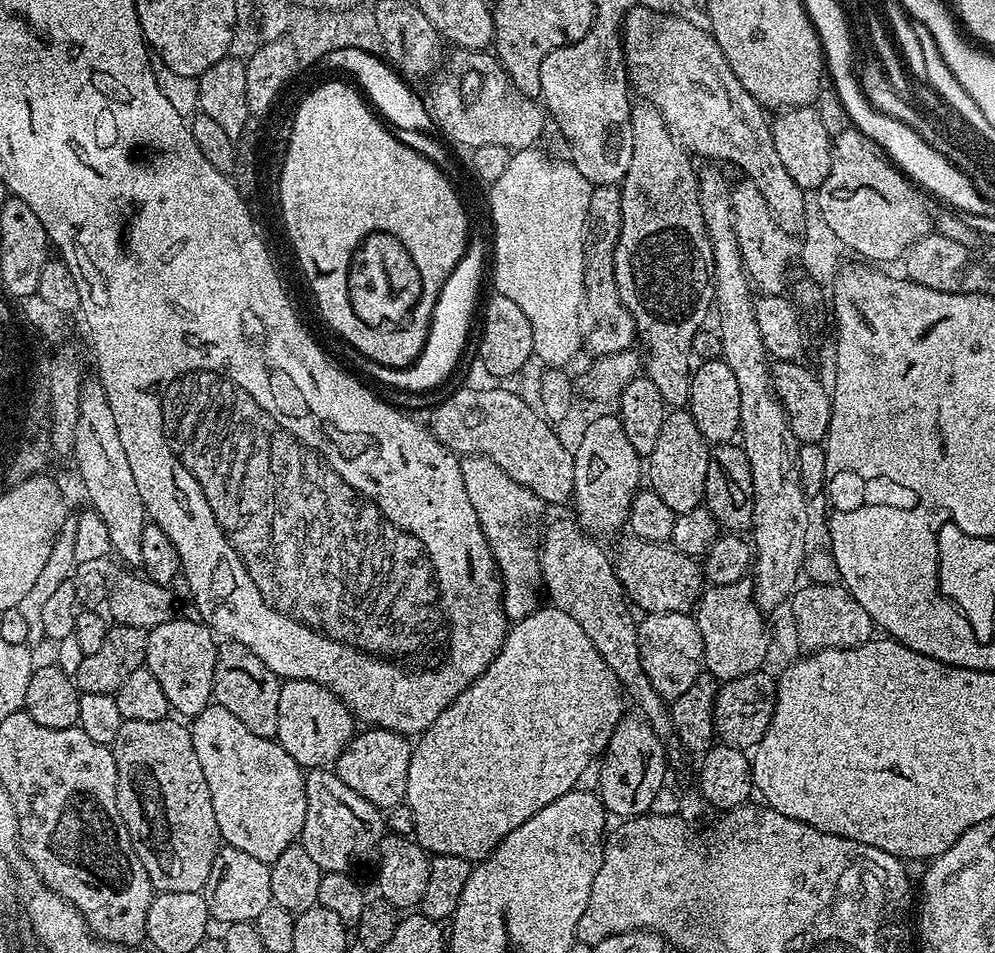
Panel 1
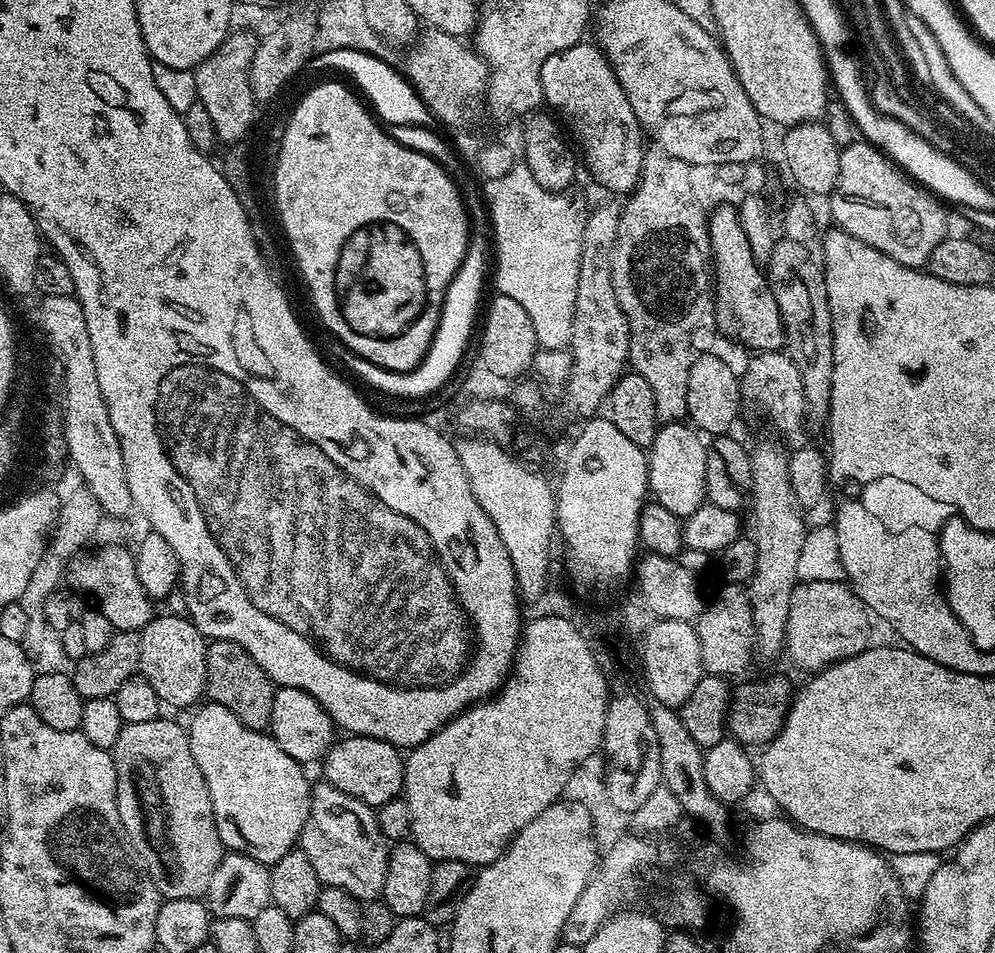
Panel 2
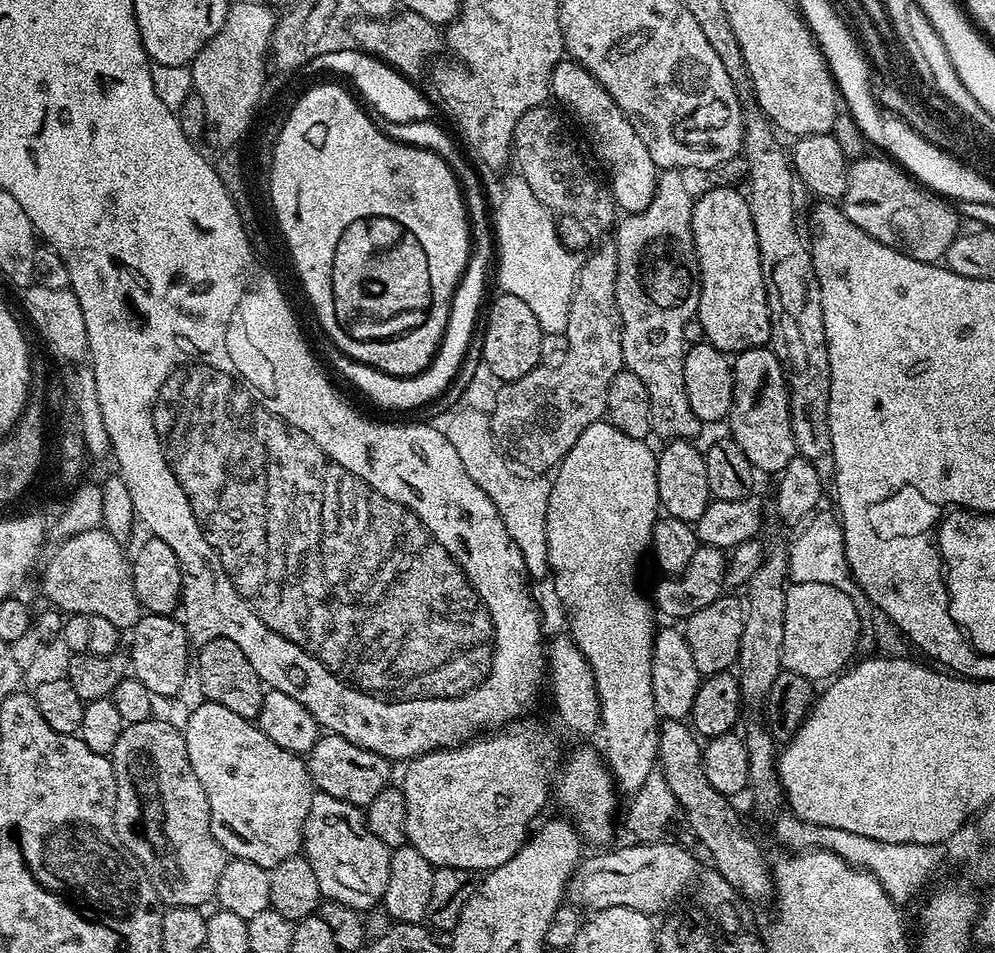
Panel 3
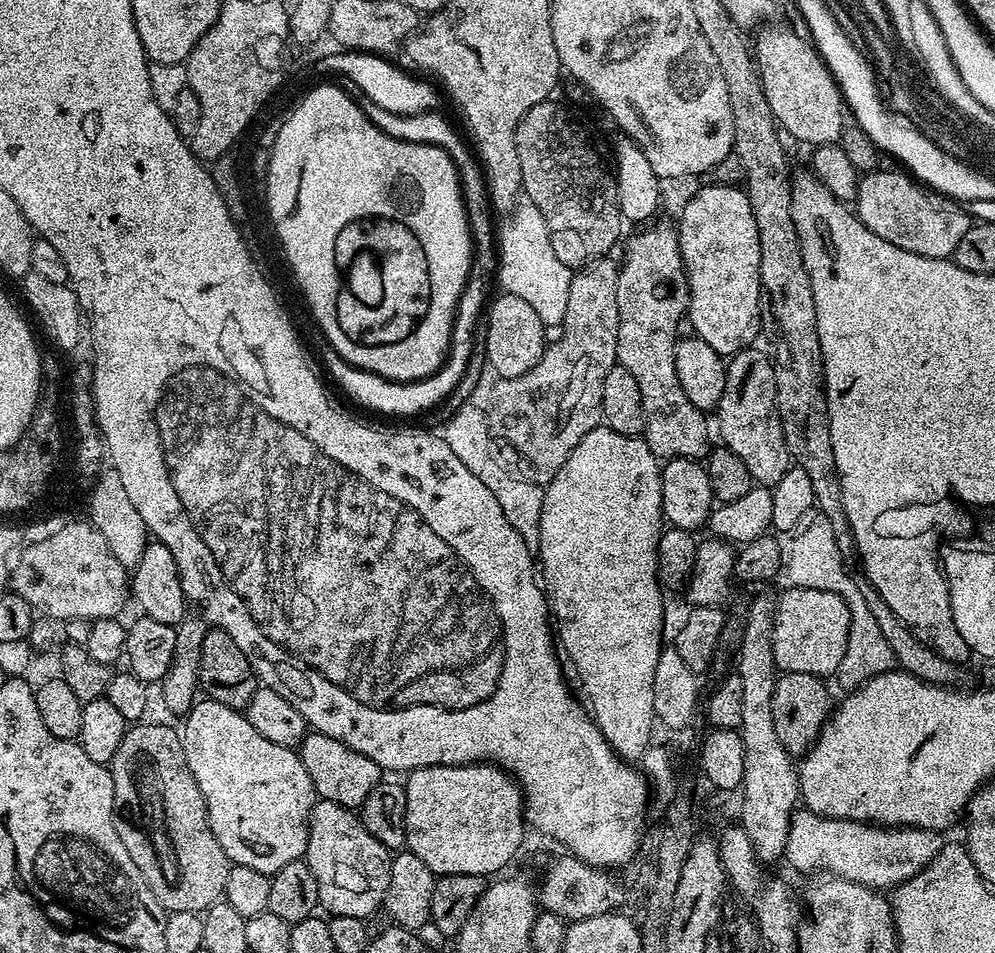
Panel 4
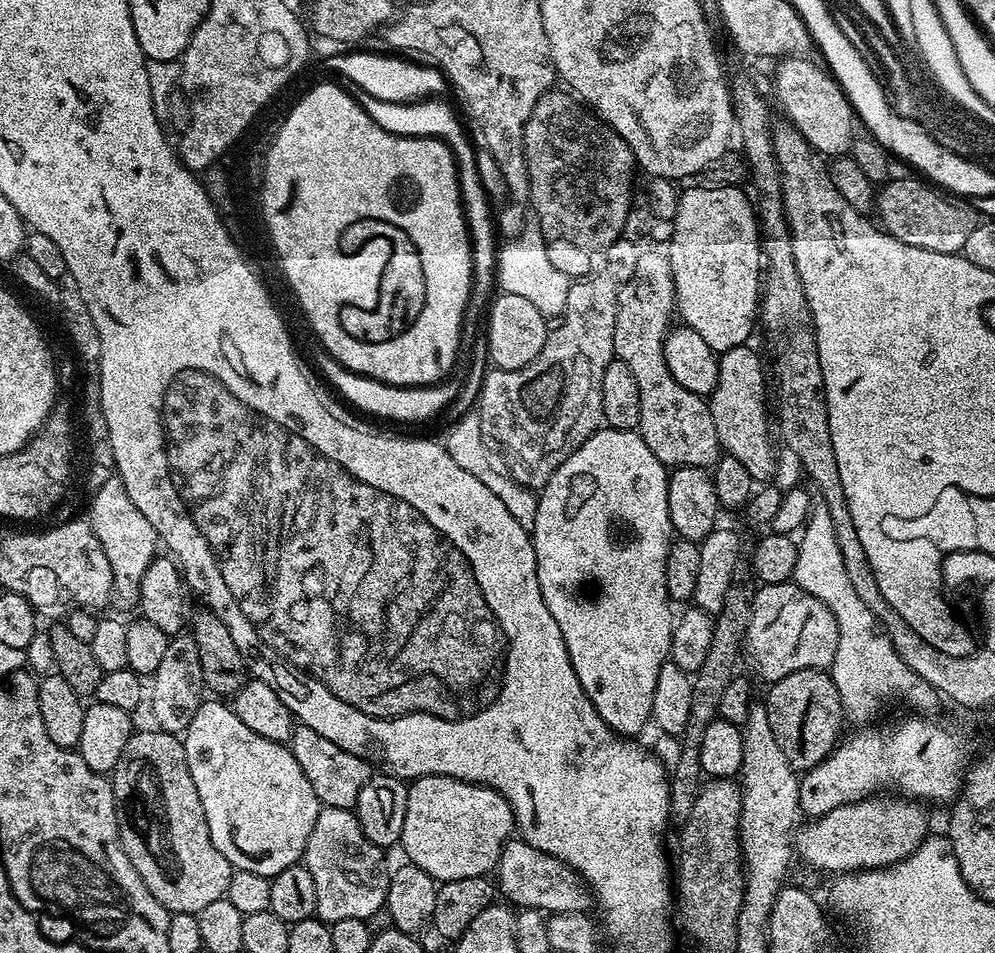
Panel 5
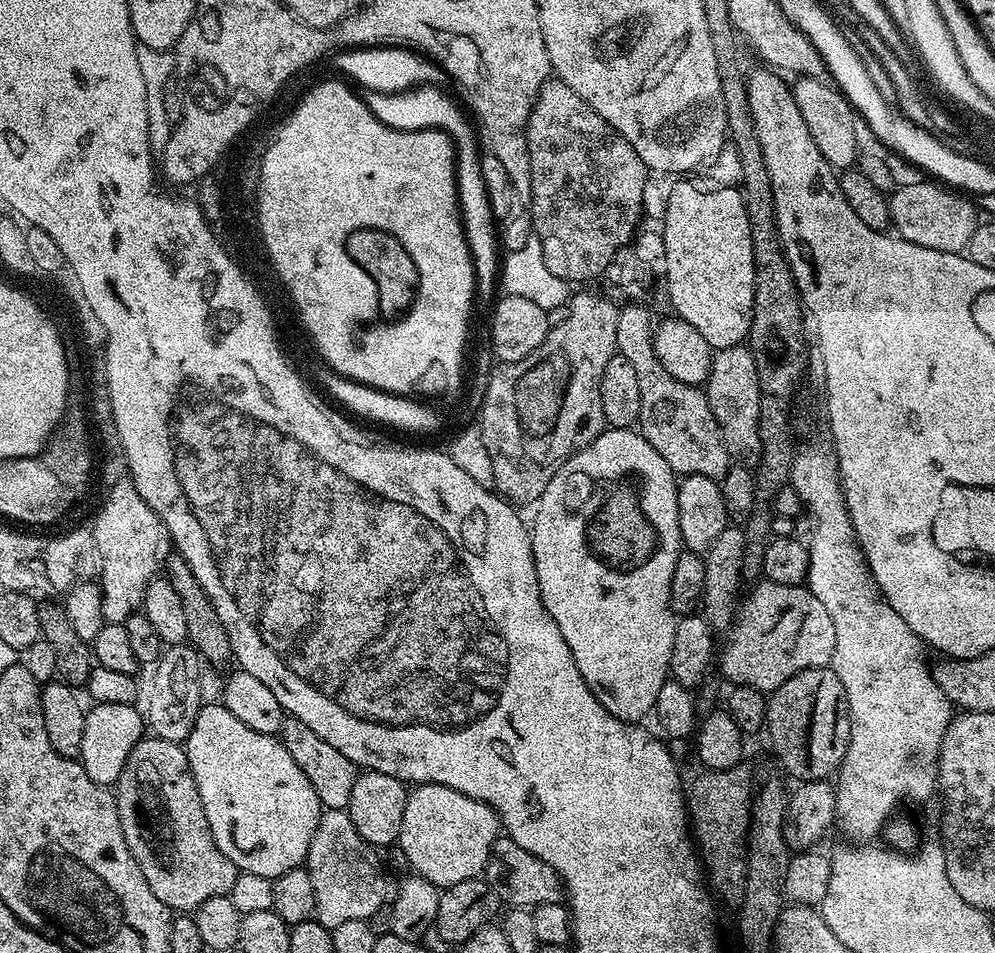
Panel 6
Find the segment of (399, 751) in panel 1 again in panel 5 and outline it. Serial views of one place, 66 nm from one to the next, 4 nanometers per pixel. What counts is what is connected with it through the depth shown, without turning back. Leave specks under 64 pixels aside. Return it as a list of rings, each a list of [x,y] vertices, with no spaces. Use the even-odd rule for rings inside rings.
[[[301,723],[293,727],[292,737],[287,740],[286,746],[294,754],[294,762],[302,766],[302,774],[306,774],[306,782],[314,786],[314,794],[319,798],[323,807],[355,809],[358,794],[362,794],[362,786],[366,786],[366,782],[374,775],[374,769],[367,760],[358,758],[358,754],[350,754],[350,750],[342,750],[342,746],[334,746],[330,738],[322,738],[322,734],[317,734],[315,730],[310,730],[310,726]]]

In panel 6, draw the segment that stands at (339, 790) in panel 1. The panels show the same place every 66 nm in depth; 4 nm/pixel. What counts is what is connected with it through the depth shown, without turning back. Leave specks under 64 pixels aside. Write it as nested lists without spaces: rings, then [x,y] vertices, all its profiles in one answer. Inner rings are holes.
[[[339,808],[321,811],[306,861],[310,882],[314,882],[314,919],[319,924],[334,929],[344,922],[368,920],[374,910],[385,907],[390,888],[388,892],[384,868],[376,852],[379,851],[354,830],[354,822],[350,822],[347,811]]]

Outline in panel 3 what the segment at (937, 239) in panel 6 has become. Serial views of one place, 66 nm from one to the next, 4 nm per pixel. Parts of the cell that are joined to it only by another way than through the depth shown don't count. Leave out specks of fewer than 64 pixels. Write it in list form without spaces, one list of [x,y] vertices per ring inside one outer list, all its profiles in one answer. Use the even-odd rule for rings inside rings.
[[[864,154],[851,161],[842,197],[846,218],[870,234],[870,238],[905,252],[910,258],[939,261],[944,251],[961,235],[959,211],[945,197],[909,176],[899,164],[876,156]]]

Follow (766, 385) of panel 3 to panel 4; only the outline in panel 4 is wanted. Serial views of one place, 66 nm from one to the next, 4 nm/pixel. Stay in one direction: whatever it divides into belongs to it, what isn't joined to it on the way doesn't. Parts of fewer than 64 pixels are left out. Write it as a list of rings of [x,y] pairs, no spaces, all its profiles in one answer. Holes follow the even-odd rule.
[[[756,346],[743,348],[727,361],[726,390],[722,390],[722,398],[714,410],[714,422],[718,424],[719,441],[742,459],[753,481],[773,488],[792,463],[776,405],[772,358],[767,351],[759,352],[758,349]]]

